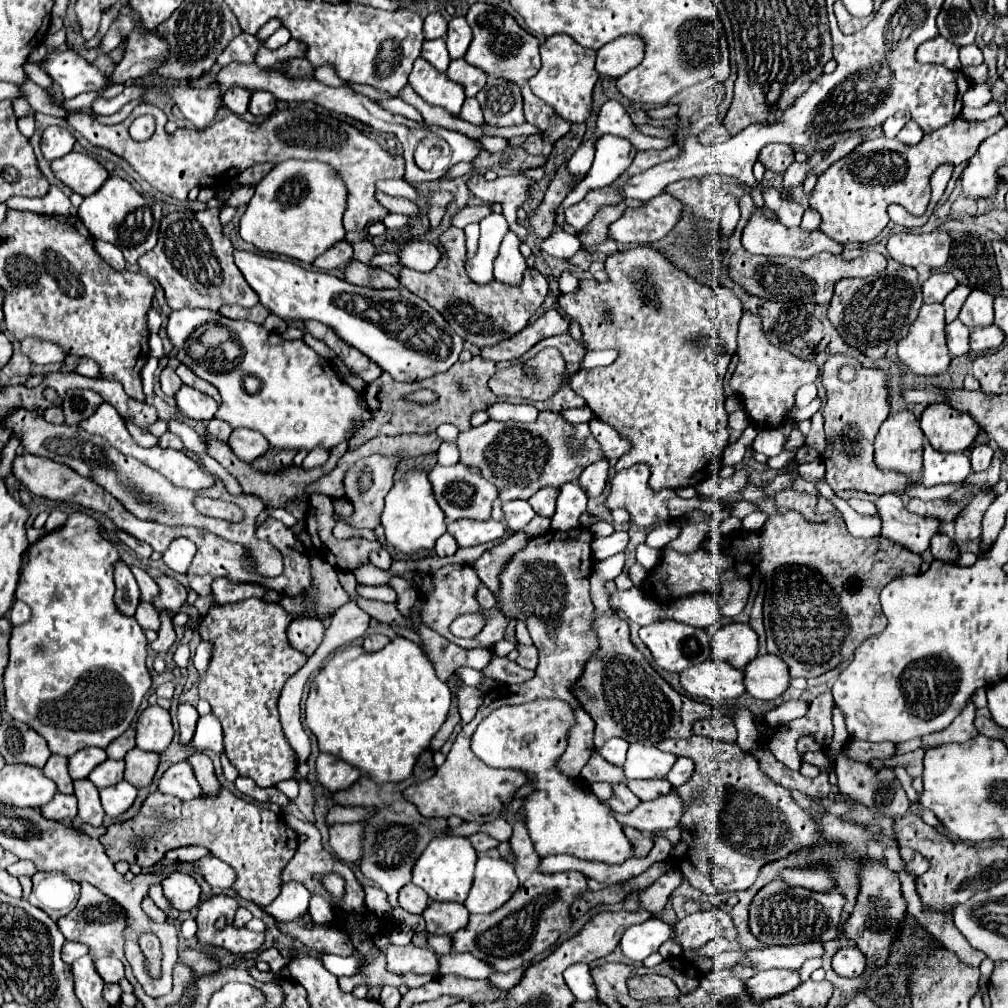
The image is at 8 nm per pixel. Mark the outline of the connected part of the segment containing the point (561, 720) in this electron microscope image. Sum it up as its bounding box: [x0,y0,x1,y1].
[471,698,635,864]

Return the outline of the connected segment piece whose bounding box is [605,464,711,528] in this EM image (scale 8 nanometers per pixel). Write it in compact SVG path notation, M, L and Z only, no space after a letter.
M633 464L627 470L621 470L615 474L615 478L611 480L611 494L607 498L607 508L627 508L631 512L631 522L635 526L655 526L661 522L675 522L679 518L683 518L687 512L691 510L709 510L707 504L711 502L701 502L699 498L679 498L675 494L675 490L671 488L663 488L663 490L653 490L649 486L649 466L647 464Z

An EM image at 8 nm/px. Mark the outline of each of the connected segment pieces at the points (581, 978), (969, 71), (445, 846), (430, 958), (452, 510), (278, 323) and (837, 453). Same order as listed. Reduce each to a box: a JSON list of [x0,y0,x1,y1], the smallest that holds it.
[[563,964,597,1002],[963,64,987,84],[413,836,477,902],[385,944,441,978],[429,462,497,522],[263,314,287,332],[821,356,913,494]]

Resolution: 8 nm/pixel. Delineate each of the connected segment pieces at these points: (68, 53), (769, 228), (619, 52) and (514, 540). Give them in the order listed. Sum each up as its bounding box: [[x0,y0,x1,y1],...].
[[41,48,105,100],[743,214,843,260],[597,36,645,78],[475,532,533,596]]

